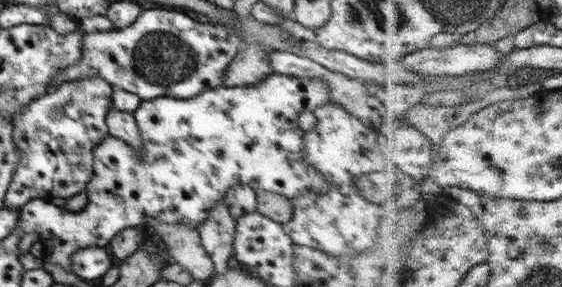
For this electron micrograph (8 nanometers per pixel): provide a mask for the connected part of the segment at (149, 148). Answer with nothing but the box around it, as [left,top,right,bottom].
[17,74,332,271]

